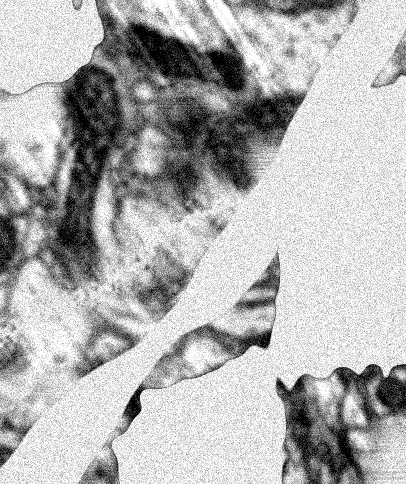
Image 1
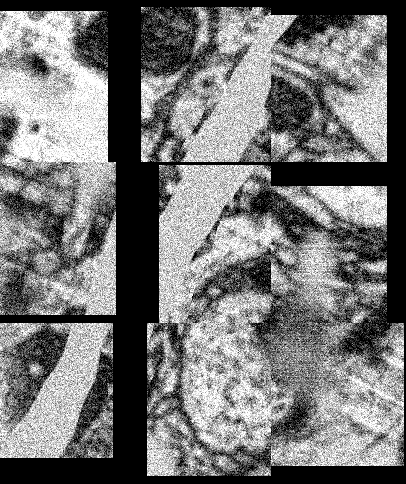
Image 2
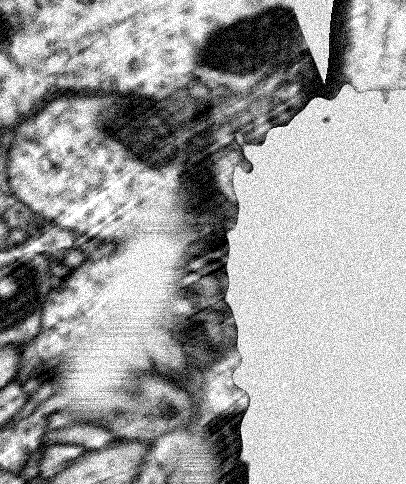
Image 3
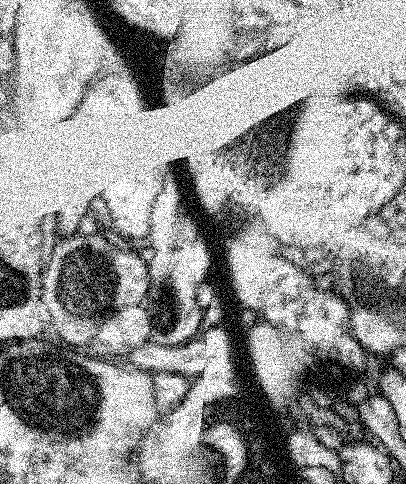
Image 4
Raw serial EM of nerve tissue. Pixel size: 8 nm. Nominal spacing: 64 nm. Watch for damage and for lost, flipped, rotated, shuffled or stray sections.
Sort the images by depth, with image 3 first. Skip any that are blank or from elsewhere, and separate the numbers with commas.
3, 4, 2, 1

